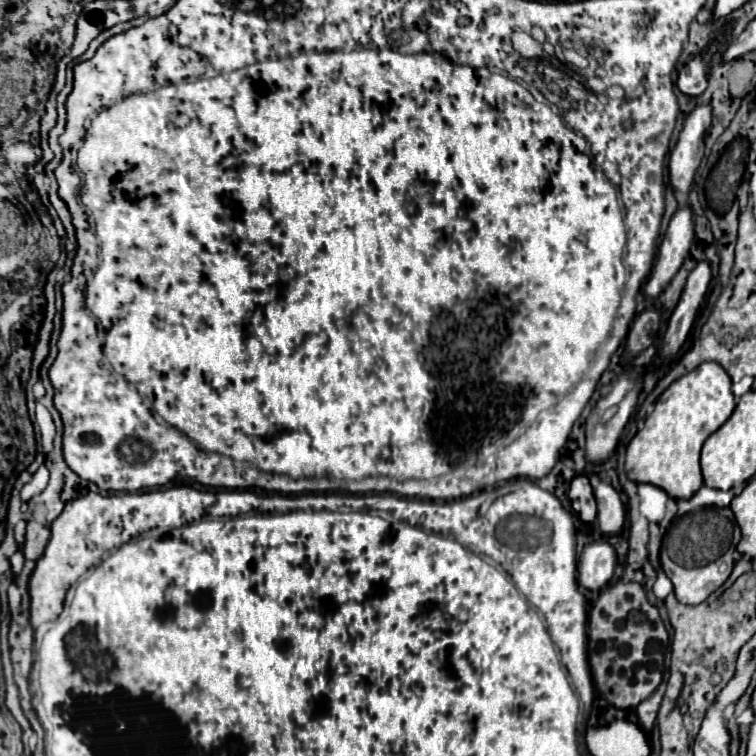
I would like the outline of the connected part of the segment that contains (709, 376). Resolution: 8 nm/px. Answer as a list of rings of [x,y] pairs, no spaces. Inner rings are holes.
[[[702,362],[692,372],[674,380],[656,400],[644,428],[626,448],[626,472],[634,482],[652,482],[672,498],[690,498],[702,486],[700,448],[734,412],[732,380],[718,362]]]

